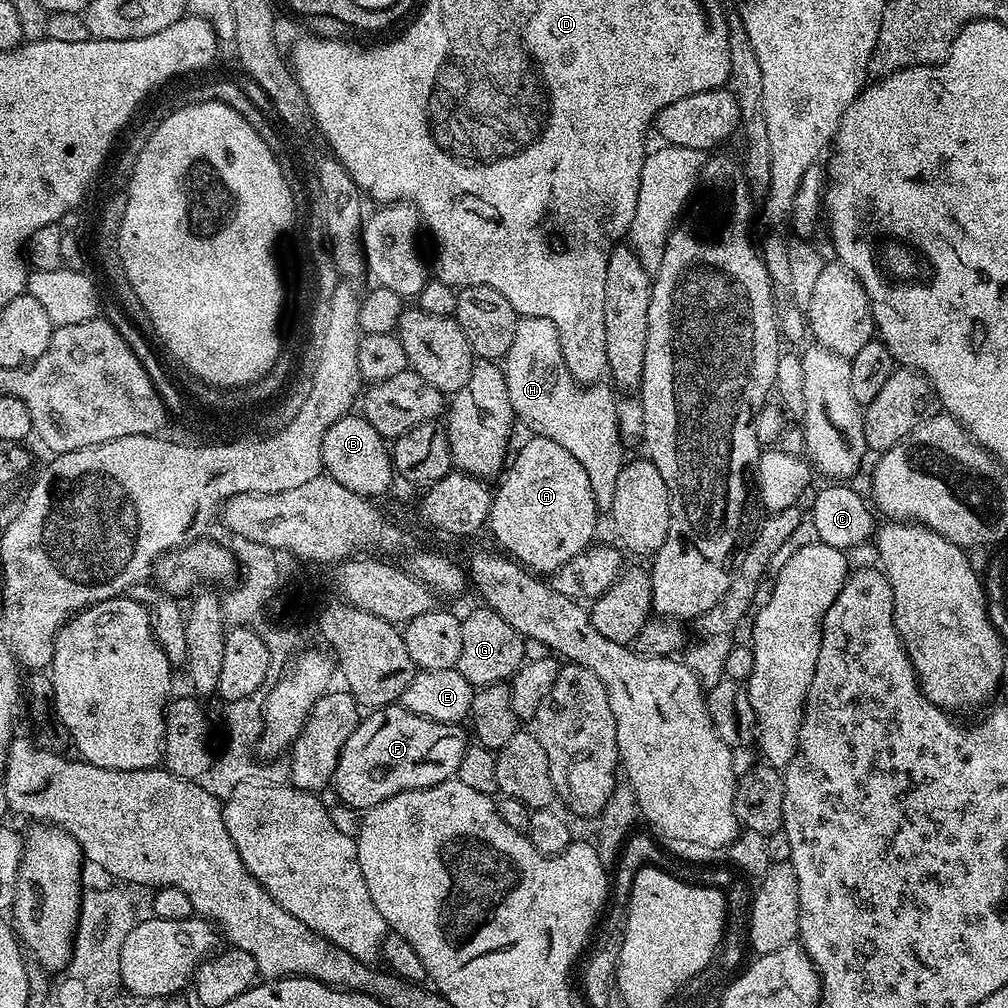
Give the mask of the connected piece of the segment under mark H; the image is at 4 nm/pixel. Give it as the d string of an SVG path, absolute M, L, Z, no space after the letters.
M525 316L517 319L514 342L504 356L502 367L513 417L519 423L521 420L531 435L550 438L550 442L558 442L558 446L570 450L570 454L582 462L586 478L590 478L590 490L594 490L597 509L611 509L614 482L626 463L626 449L618 430L617 397L612 396L613 389L577 384L562 358L558 330L550 318Z

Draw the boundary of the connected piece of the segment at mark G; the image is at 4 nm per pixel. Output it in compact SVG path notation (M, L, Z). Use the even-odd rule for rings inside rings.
M479 606L473 612L463 613L460 625L462 626L462 655L458 658L456 667L472 684L473 689L485 688L491 684L502 684L511 681L512 676L518 671L524 658L524 637L487 606Z

